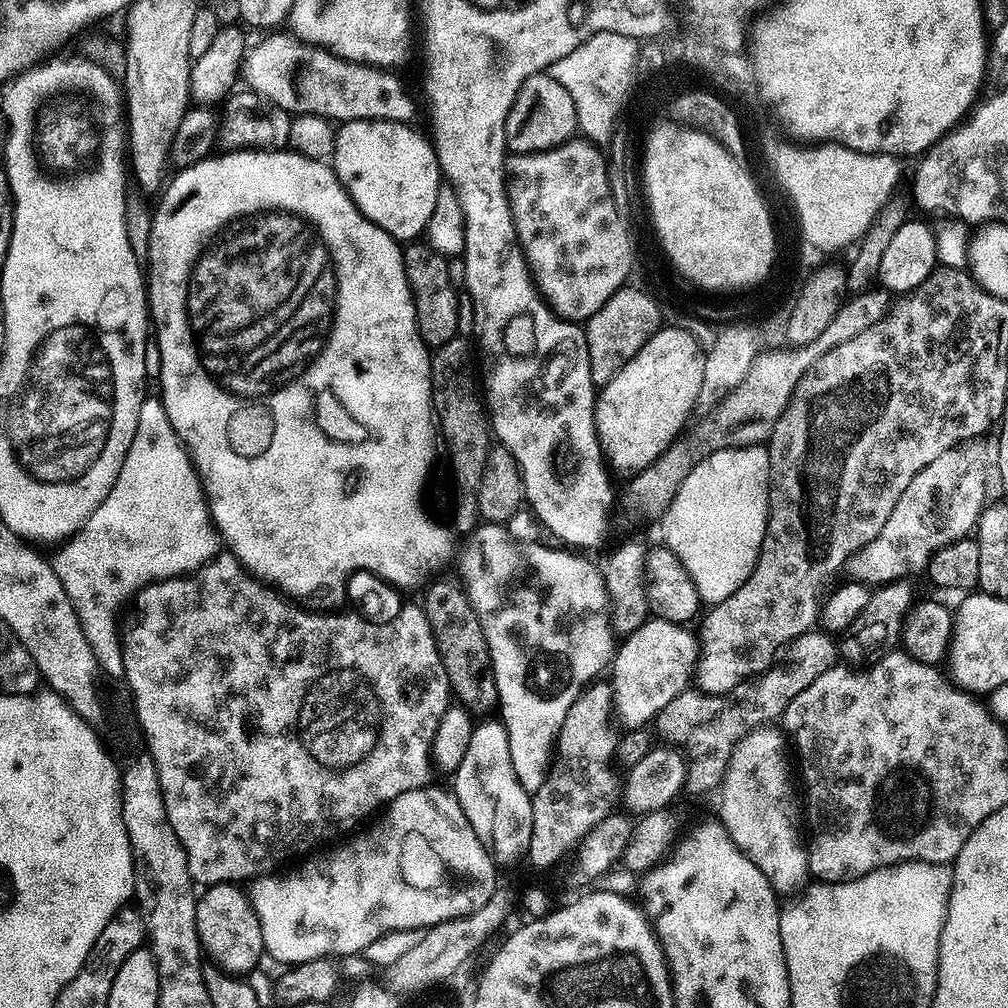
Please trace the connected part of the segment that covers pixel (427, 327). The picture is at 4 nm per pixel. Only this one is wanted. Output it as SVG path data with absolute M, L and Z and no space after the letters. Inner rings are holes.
M409 243L403 253L404 273L416 315L416 332L429 349L435 350L458 334L458 288L450 282L446 257L435 252L428 243Z

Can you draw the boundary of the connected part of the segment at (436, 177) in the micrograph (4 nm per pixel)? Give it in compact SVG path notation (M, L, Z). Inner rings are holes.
M389 120L343 121L335 129L334 154L330 161L332 171L350 194L357 210L398 242L412 242L425 235L442 183L440 163L431 139L414 129L412 124L399 124Z

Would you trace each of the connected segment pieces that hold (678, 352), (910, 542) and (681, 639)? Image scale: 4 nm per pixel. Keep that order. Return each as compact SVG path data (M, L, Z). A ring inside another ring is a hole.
M661 326L657 328L655 334L648 339L646 346L642 346L642 350L638 350L638 354L634 354L634 358L630 358L630 362L628 362L608 384L603 385L603 387L599 389L598 399L596 401L596 430L600 433L600 442L604 445L607 459L615 469L616 467L625 468L628 474L635 474L639 472L641 468L651 466L651 464L666 451L669 444L675 444L677 442L680 436L678 434L683 430L684 423L691 418L692 411L697 411L698 408L698 394L702 390L702 370L704 369L705 355L706 351L686 330L673 326Z
M964 442L959 446L946 450L946 454L941 454L938 458L934 458L934 462L930 462L930 466L926 466L926 470L920 470L918 474L914 474L914 478L910 482L910 486L906 486L906 490L902 492L902 498L898 498L898 506L894 506L894 514L890 514L890 518L886 520L886 526L882 526L882 534L878 534L878 538L874 538L874 542L866 545L859 555L852 558L850 562L850 572L855 579L863 584L870 586L879 586L882 584L889 584L892 580L900 580L910 576L910 572L923 573L928 566L928 560L931 558L932 553L942 547L943 544L950 544L953 540L965 539L975 529L976 523L980 521L980 513L986 507L988 496L988 468L993 467L994 464L994 448L990 443L980 444L984 442Z
M649 618L642 626L627 633L619 641L610 665L610 673L612 672L610 683L614 712L619 723L625 724L623 726L625 729L642 728L649 722L655 721L662 706L666 706L666 702L674 702L674 698L678 698L678 694L682 694L693 683L696 664L700 661L700 642L697 633L693 629L691 632L690 629L691 627L675 624L669 620Z

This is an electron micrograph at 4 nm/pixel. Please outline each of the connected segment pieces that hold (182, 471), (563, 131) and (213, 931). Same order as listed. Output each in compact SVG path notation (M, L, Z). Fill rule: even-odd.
M148 394L145 395L144 401L142 402L142 406L138 410L138 430L134 430L134 442L130 442L130 450L126 454L126 462L122 462L122 470L118 474L118 478L114 482L114 486L110 490L110 494L106 494L106 498L103 500L103 502L100 503L98 506L98 510L94 510L94 514L90 514L90 518L87 520L87 522L84 523L82 527L79 528L77 532L74 533L73 536L69 536L67 540L63 541L62 548L64 548L64 557L61 558L59 567L62 569L62 579L65 583L65 585L71 586L68 588L68 597L70 598L70 602L74 606L74 610L78 614L78 622L82 626L82 634L86 634L86 642L90 642L90 650L94 650L94 658L96 659L96 667L99 669L101 673L104 672L108 676L116 676L116 678L123 677L124 674L124 663L122 662L122 650L120 649L120 640L118 639L118 624L116 628L116 611L120 608L120 603L123 602L124 599L135 597L136 593L140 591L140 589L146 587L148 584L154 584L156 583L158 576L157 573L152 573L152 560L168 560L172 556L172 552L180 552L180 560L184 564L188 564L188 566L184 564L180 564L177 566L177 568L174 568L175 575L178 576L186 576L189 572L197 572L199 570L200 565L202 564L208 564L210 561L212 561L215 556L218 555L220 551L222 551L222 541L220 538L220 531L216 528L216 523L212 520L212 509L210 507L210 501L207 496L204 495L204 485L200 479L200 475L196 473L196 468L192 465L192 457L189 456L187 448L184 447L184 443L180 441L180 435L174 430L174 426L170 426L170 418L166 418L166 410L164 409L164 404L159 398L159 395L156 394ZM80 568L84 568L85 576L84 580L88 584L76 584L80 580Z
M547 71L535 72L526 78L526 82L522 82L514 98L514 106L510 106L510 114L506 114L504 147L508 149L516 144L516 154L550 152L559 149L559 144L566 143L568 139L571 141L577 132L574 101L569 91Z
M239 883L209 884L199 893L196 901L196 929L201 947L224 971L248 974L265 955L262 926L254 910L249 893Z

